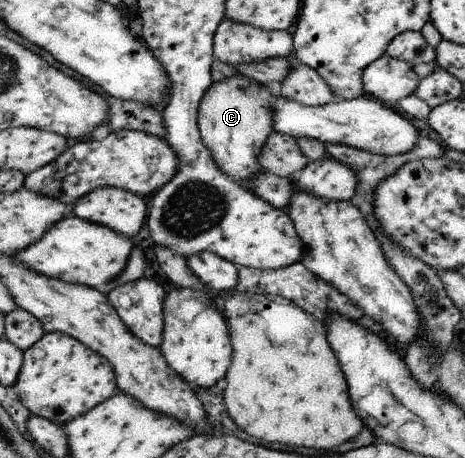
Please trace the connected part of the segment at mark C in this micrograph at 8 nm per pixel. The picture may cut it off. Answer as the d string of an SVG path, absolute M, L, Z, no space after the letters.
M242 74L225 77L222 81L213 81L201 99L201 139L221 170L245 187L249 187L249 181L262 171L259 155L274 130L275 99L267 85L258 84Z

